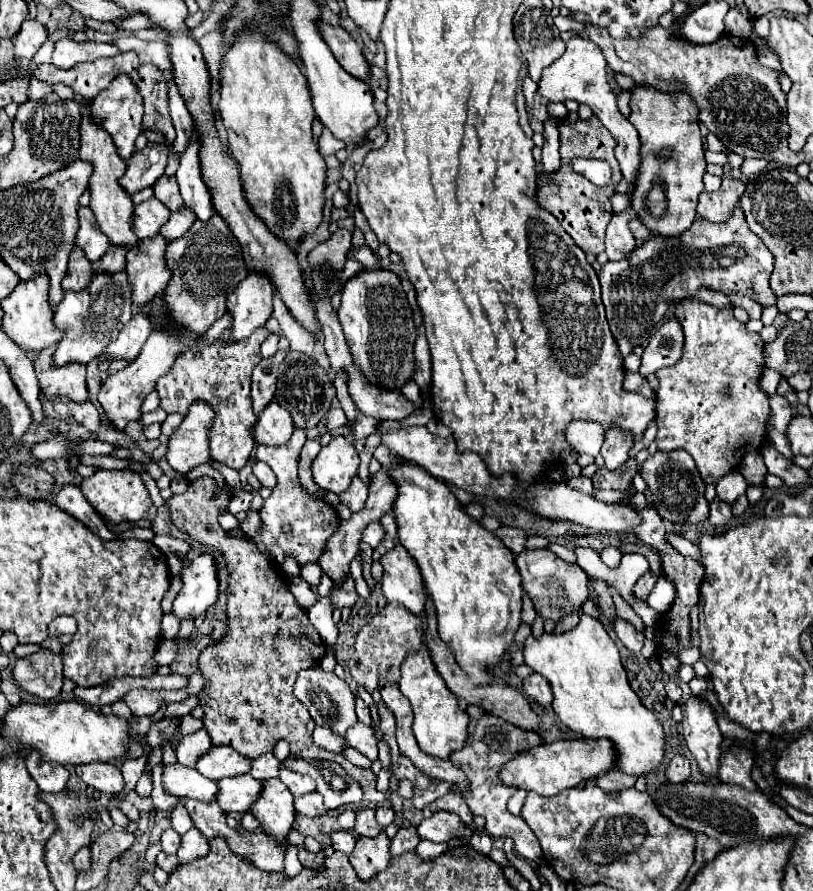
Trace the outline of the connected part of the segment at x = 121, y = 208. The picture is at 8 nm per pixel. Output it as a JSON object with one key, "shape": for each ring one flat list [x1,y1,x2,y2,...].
{"shape":[[91,100,81,102,81,126,79,126,79,134,81,134,79,156,95,166,93,176,89,180,89,192,91,192,89,206,97,218,99,228,109,236,113,246,133,248,133,246,137,246,137,236,133,234,133,228,131,228,133,202,131,202,131,196,125,194,125,188,121,188,121,184,119,184,119,178,121,178,121,174,125,174,127,164,117,154,117,148,113,146,113,138,109,138,109,134,105,134,105,130,101,130,101,126,97,126,93,122,93,118,89,114,89,102]]}

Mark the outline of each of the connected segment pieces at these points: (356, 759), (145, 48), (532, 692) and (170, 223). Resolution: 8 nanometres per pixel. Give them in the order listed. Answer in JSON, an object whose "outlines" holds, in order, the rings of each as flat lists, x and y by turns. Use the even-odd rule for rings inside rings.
{"outlines":[[[349,745,345,746,345,750,343,750,343,756,345,756,352,764,357,767,364,769,371,768,371,761,357,750,351,748]],[[119,38,115,42,115,46,121,50,121,52,127,52,127,50,133,50,139,54,139,60,141,64,153,64,157,66,159,70,171,74,171,62,169,62,169,48,167,48,167,42,165,40,155,40,155,42,147,42,147,40,139,40,139,38]],[[531,674,525,682,523,682,523,690,535,700,535,702,539,702,541,706,549,706,551,704,551,686,549,686,549,682,543,678,543,676,539,676,539,674]],[[181,206,177,212,171,212,171,218,167,220,167,224,161,226,161,234,171,242,175,238,181,238,197,220,197,216,193,214,193,210,189,210,187,206]]]}

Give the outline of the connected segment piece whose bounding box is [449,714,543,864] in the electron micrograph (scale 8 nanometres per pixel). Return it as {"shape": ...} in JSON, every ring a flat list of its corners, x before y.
{"shape":[[483,714,481,718,473,718,469,722,469,728,467,728,467,744,461,752,457,754,451,754,451,762,453,766,461,768,465,772,465,776,469,778,469,792,463,796,469,810,473,814,479,814,487,820,485,824,485,832,493,838,507,838,511,836,515,840,515,852,519,852,523,858,535,862,535,864,541,864,543,862,543,852,541,852,541,846,535,838,535,834,529,830,529,826,525,824,525,820,521,816,513,816,509,810,507,810,507,802,509,798,517,792,517,788,509,788,501,782,499,778,499,770,505,762,509,762,515,754,527,750,527,748,533,748,533,746,539,746,543,744,543,738,539,732,525,732,517,726,511,726,507,724,503,718,497,718,493,714]]}

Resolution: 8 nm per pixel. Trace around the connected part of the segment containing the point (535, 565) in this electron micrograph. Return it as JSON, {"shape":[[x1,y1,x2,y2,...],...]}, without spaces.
{"shape":[[549,548,543,550,523,550,517,556,517,568,523,578,523,590,529,592,537,614,543,618,551,618,557,622,563,614,579,610,583,602,589,598,587,574,577,564,567,564,559,556,555,556]]}

